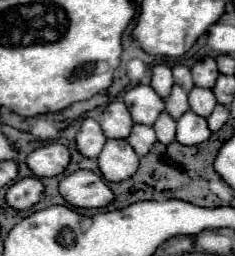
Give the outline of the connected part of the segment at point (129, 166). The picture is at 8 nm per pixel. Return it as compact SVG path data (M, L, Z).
M107 140L97 162L105 180L121 182L135 174L139 166L139 156L127 140Z

